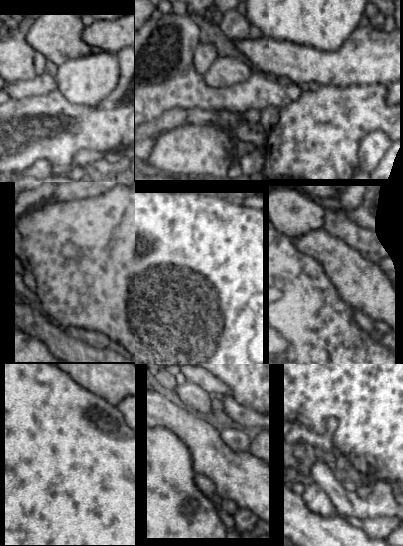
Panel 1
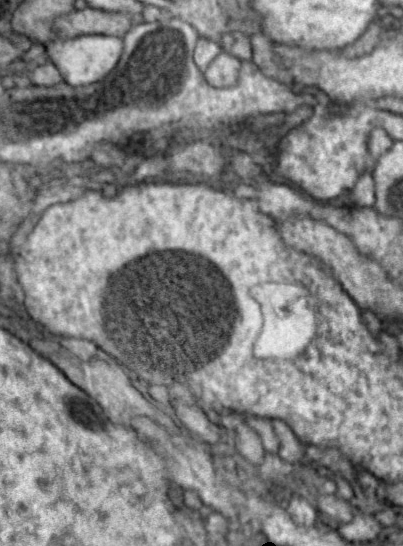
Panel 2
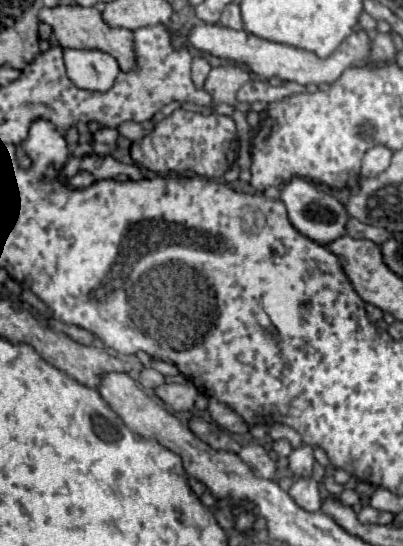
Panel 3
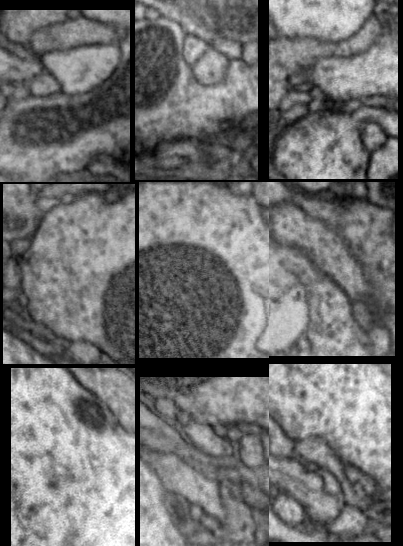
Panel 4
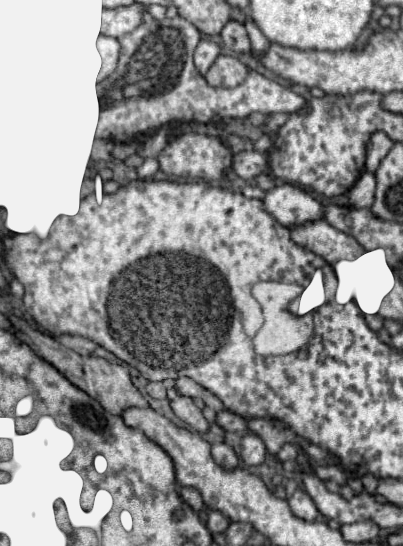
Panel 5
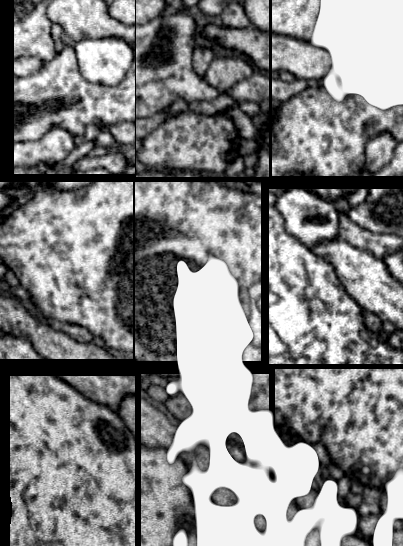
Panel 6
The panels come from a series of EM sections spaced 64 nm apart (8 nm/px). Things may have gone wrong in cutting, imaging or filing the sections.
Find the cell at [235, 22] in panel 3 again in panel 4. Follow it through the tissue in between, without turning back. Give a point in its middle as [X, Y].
[232, 51]

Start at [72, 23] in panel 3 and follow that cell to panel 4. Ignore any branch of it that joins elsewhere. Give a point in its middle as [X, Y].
[18, 19]

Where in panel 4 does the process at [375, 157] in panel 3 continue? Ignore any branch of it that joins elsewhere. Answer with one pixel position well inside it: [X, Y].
[374, 134]

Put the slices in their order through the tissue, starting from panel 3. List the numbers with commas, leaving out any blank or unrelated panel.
3, 6, 1, 5, 2, 4

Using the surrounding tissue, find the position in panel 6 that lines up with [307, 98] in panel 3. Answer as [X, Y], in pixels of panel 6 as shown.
[310, 92]

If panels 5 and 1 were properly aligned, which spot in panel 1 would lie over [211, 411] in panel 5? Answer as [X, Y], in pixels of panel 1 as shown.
[223, 402]

